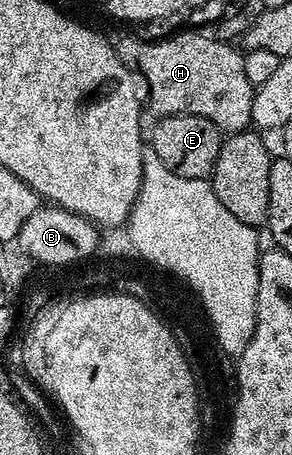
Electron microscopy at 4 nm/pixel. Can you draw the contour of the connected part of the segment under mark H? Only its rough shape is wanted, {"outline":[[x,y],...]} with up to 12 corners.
{"outline":[[211,33],[124,38],[156,118],[253,125],[244,54]]}

